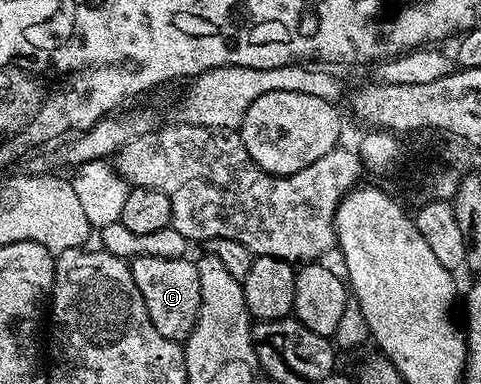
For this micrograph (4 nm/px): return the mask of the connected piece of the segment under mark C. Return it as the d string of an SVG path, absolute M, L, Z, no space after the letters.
M135 255L129 261L130 273L136 282L136 290L140 290L140 298L144 298L144 306L148 306L148 318L152 318L152 326L164 334L164 338L185 342L192 334L198 321L200 310L200 274L197 263L193 259L180 256L140 256Z

